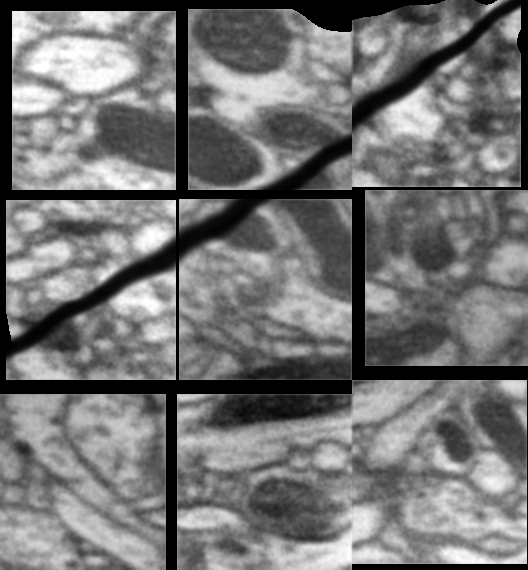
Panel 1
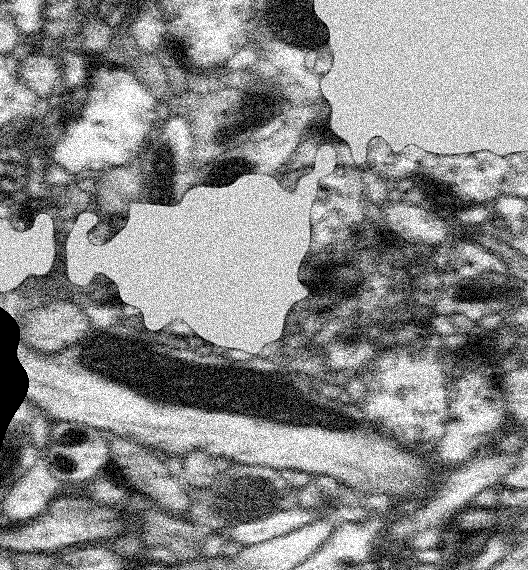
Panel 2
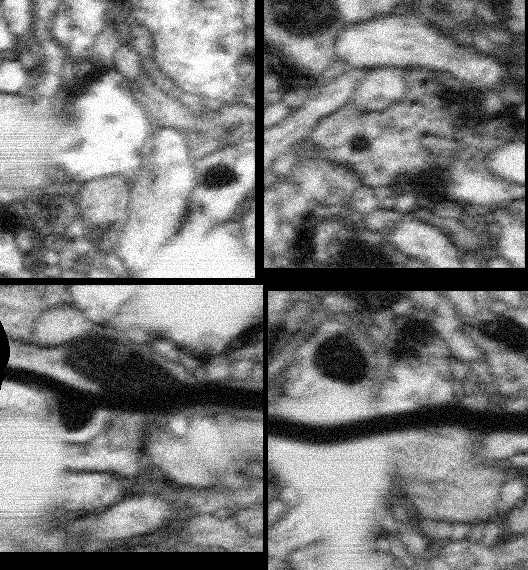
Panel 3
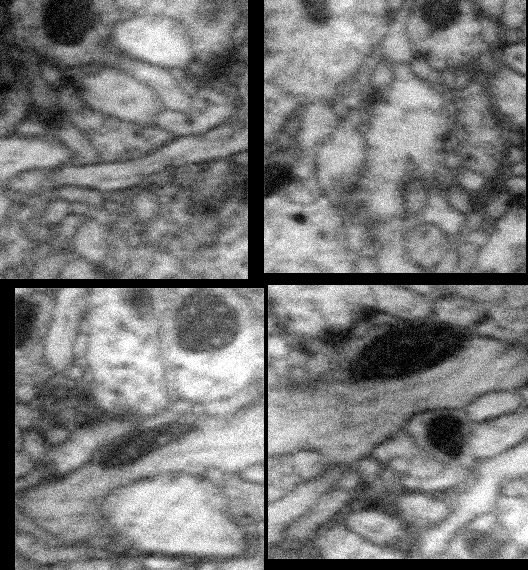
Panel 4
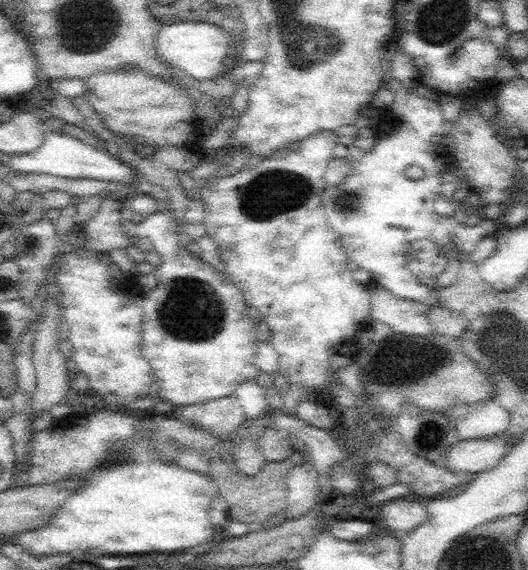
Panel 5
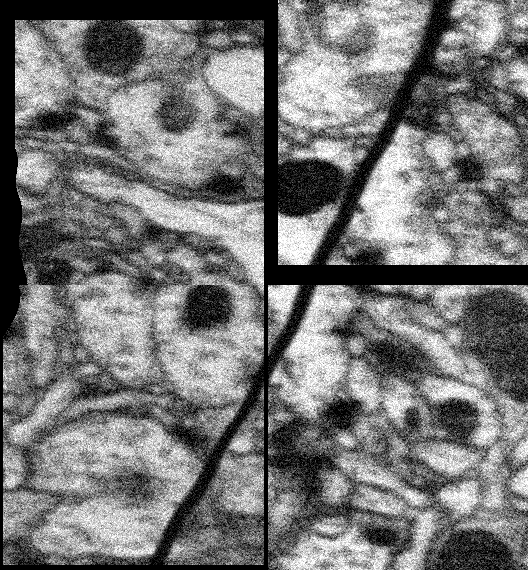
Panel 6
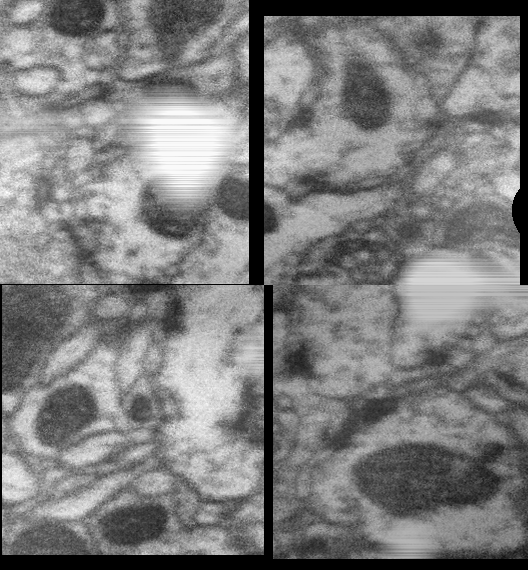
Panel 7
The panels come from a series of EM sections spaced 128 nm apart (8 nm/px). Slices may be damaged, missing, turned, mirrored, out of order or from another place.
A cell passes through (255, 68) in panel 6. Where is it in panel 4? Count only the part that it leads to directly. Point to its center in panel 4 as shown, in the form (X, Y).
(157, 40)

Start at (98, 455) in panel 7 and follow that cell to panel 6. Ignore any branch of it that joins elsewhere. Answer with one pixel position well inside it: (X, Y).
(450, 460)

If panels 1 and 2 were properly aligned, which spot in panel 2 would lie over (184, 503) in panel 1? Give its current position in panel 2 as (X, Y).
(339, 496)

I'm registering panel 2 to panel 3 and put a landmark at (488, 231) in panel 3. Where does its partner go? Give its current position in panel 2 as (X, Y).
(493, 226)

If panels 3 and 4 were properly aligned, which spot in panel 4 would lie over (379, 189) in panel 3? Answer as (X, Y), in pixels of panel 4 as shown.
(127, 182)

